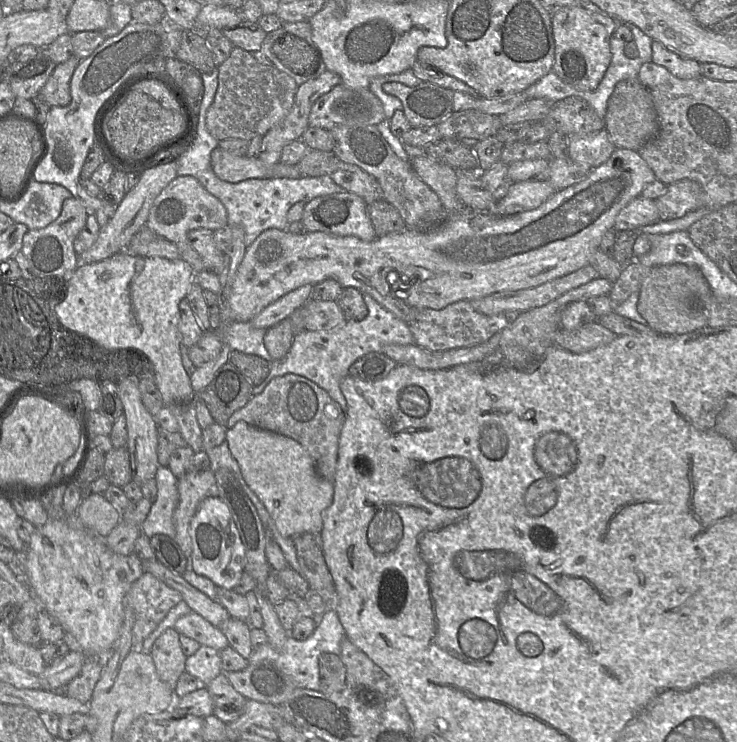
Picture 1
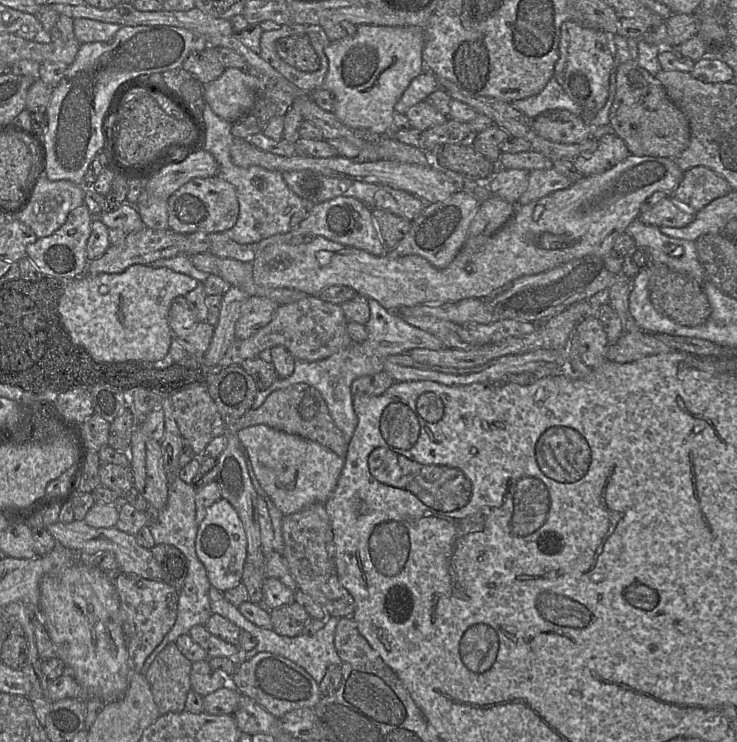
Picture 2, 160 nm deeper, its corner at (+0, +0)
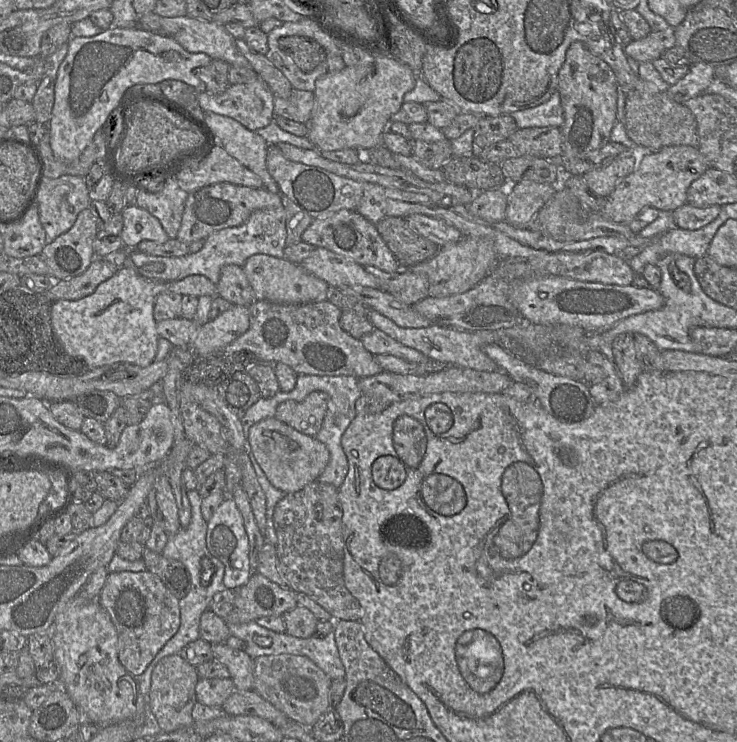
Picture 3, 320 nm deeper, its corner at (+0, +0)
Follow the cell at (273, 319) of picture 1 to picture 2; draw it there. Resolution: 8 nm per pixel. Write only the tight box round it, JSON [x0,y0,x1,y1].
[235,296,279,339]

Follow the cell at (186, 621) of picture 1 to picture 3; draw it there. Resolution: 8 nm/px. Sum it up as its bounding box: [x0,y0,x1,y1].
[211,643,254,690]

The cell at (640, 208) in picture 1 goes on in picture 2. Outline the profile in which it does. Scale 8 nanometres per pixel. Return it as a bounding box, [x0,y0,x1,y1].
[637,196,695,227]

